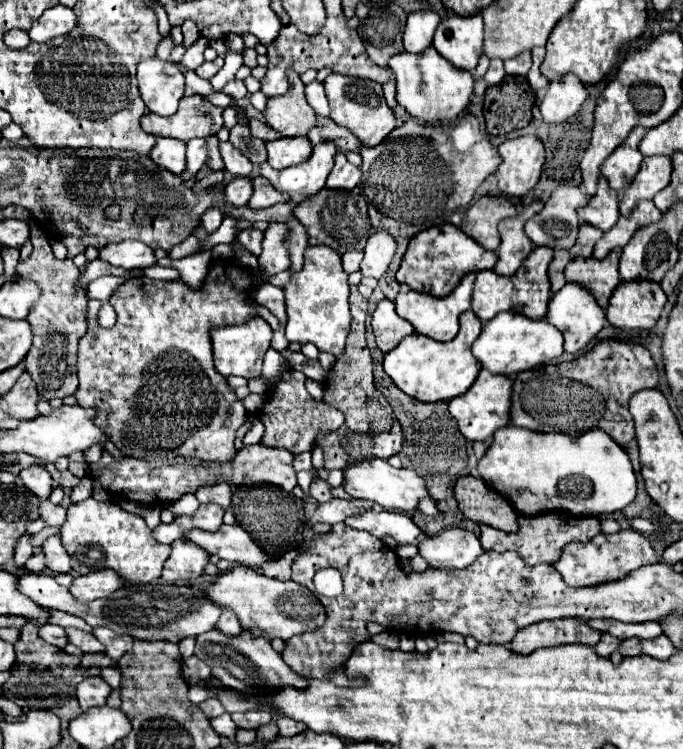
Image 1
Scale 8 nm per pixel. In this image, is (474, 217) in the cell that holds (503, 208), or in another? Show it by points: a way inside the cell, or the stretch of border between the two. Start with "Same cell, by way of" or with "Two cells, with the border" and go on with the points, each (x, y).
Same cell, by way of (488, 211)

